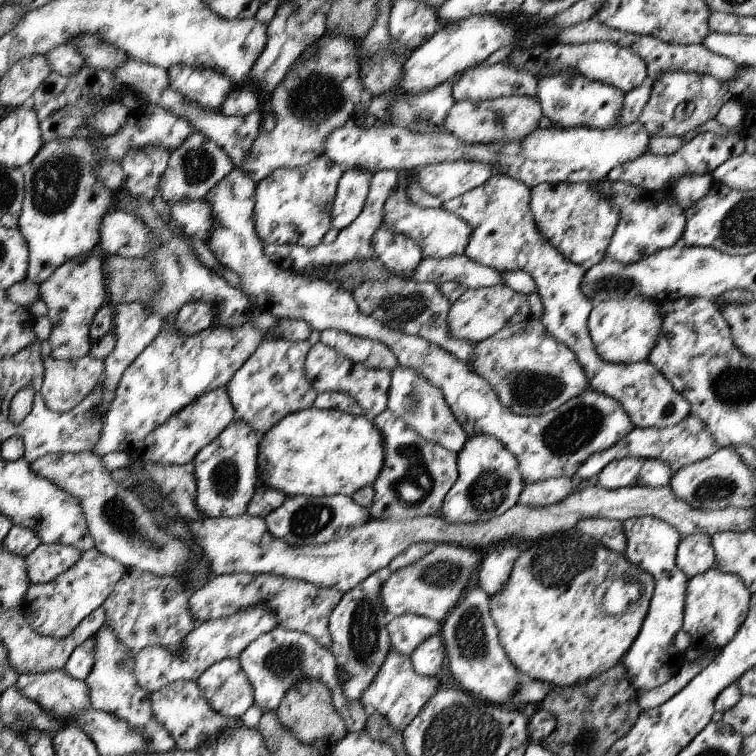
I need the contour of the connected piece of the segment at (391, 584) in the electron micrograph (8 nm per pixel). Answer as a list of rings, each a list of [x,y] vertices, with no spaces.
[[[436,543],[435,548],[409,566],[392,571],[380,588],[379,600],[388,617],[414,614],[442,622],[461,600],[470,576],[479,566],[477,551],[451,543]]]

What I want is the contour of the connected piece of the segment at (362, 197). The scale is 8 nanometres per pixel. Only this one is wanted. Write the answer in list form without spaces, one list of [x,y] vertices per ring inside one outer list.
[[[346,168],[338,182],[335,200],[331,209],[331,227],[342,231],[364,209],[372,176],[363,169]]]

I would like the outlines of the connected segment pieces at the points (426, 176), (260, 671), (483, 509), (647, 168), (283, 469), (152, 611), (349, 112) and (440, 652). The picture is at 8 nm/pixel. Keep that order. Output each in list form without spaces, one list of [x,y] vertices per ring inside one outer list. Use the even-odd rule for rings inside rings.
[[[443,161],[420,169],[416,173],[416,182],[425,192],[444,202],[485,184],[494,172],[493,166],[484,162]]]
[[[276,630],[270,634],[261,635],[256,638],[256,641],[249,642],[238,660],[253,687],[254,705],[259,706],[262,710],[276,711],[291,686],[299,679],[307,677],[316,681],[320,680],[331,691],[333,706],[345,723],[348,732],[360,733],[365,731],[369,717],[360,701],[350,701],[343,694],[341,680],[337,676],[339,669],[334,654],[328,647],[319,646],[317,640],[311,638],[307,633]]]
[[[487,435],[468,438],[458,454],[457,466],[456,483],[446,494],[438,513],[445,522],[464,525],[492,521],[519,502],[525,485],[516,458],[496,438]]]
[[[700,132],[692,140],[683,142],[672,155],[643,153],[633,161],[612,168],[606,178],[609,182],[623,181],[648,191],[666,192],[669,182],[673,179],[690,174],[712,174],[720,164],[743,153],[745,153],[745,142],[742,136],[736,134],[716,136],[714,132]]]
[[[311,407],[302,411],[286,416],[281,422],[278,422],[266,435],[260,436],[259,456],[257,459],[258,474],[262,476],[264,487],[281,491],[288,497],[303,495],[306,497],[322,497],[333,495],[345,495],[352,497],[359,489],[372,487],[374,482],[380,477],[384,468],[385,447],[384,438],[380,430],[364,414],[362,416],[352,415],[337,409],[318,409]]]
[[[126,568],[126,573],[118,582],[110,597],[103,603],[107,616],[107,626],[113,631],[115,638],[122,642],[126,649],[138,652],[153,645],[162,646],[172,653],[182,650],[183,639],[198,626],[189,610],[190,593],[186,586],[172,575],[159,576],[147,571]]]
[[[324,35],[318,42],[319,50],[308,57],[300,56],[287,72],[285,80],[272,92],[271,114],[276,126],[272,132],[259,132],[254,140],[249,156],[236,168],[240,168],[254,183],[260,183],[266,176],[272,174],[281,167],[301,168],[308,165],[312,160],[321,157],[325,139],[334,129],[341,128],[355,113],[356,106],[365,99],[363,80],[359,76],[359,55],[357,48],[360,42],[337,35],[330,37]]]
[[[432,636],[422,642],[411,655],[414,671],[420,677],[436,677],[444,664],[445,649],[440,636]]]

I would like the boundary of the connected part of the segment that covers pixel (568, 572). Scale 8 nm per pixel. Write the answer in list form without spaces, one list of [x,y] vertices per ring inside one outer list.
[[[576,529],[552,533],[539,539],[536,544],[520,552],[503,589],[489,598],[489,612],[499,631],[499,642],[507,658],[524,678],[548,682],[551,686],[577,686],[617,666],[628,653],[646,619],[655,588],[654,580],[649,573],[631,564],[624,554],[618,554],[618,576],[628,572],[649,590],[642,594],[636,612],[616,616],[616,620],[604,620],[608,614],[602,610],[600,600],[604,588],[610,586],[610,580],[616,576],[616,553],[597,542],[596,538]]]

